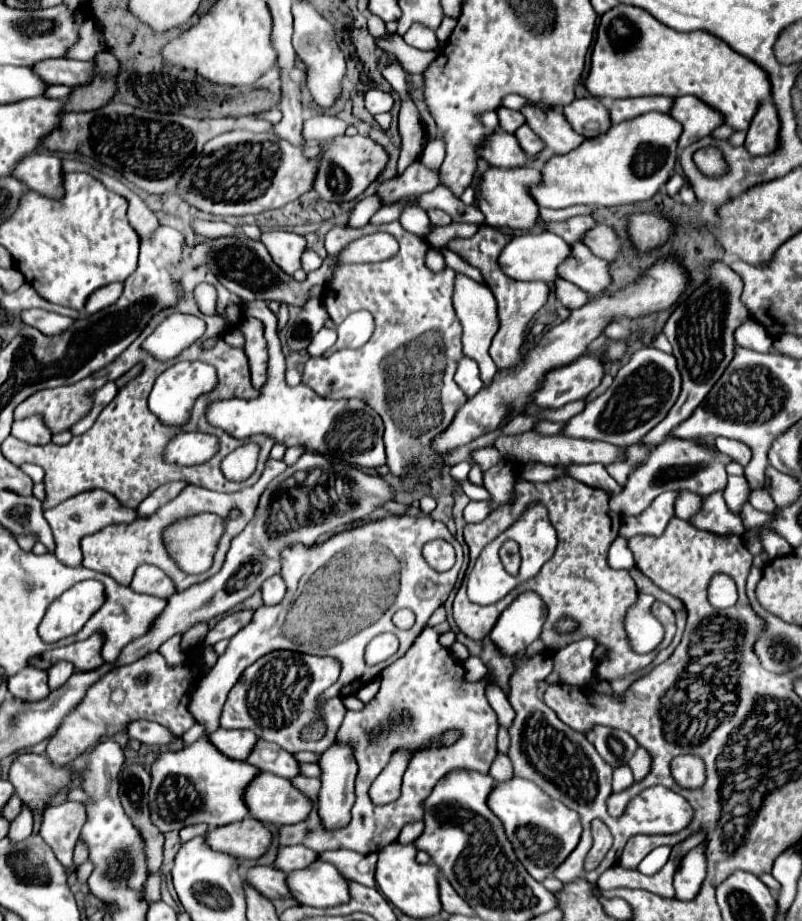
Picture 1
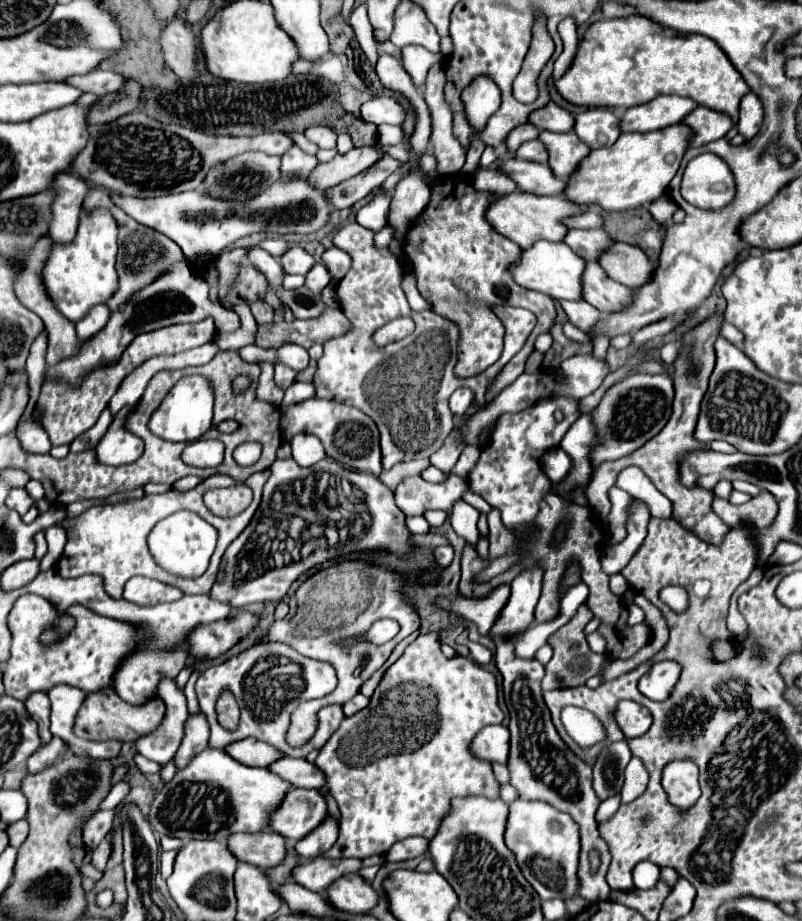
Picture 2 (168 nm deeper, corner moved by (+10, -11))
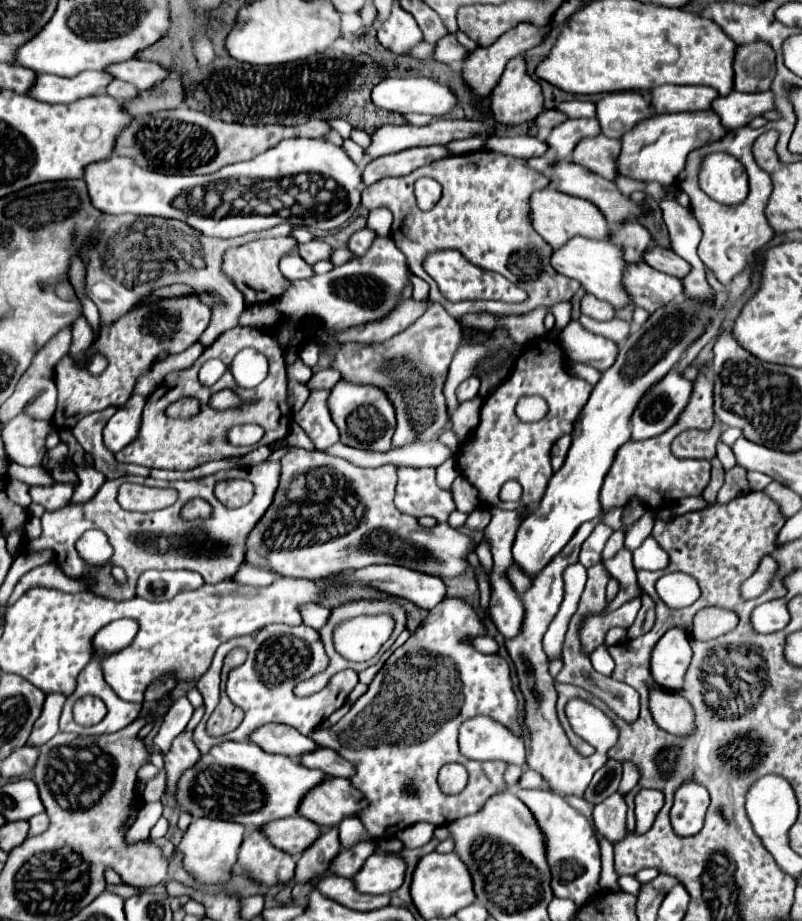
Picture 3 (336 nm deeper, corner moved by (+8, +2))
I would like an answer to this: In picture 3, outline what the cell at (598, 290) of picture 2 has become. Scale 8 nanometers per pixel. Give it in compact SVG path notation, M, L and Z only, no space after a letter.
M631 264L625 272L623 284L633 298L633 304L645 308L647 312L655 312L683 294L681 278L663 274L645 264Z

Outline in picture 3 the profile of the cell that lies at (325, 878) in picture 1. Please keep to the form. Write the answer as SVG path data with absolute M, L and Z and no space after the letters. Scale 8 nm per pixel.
M375 852L371 858L367 858L353 882L365 894L385 894L397 890L403 884L405 870L407 862L401 856Z

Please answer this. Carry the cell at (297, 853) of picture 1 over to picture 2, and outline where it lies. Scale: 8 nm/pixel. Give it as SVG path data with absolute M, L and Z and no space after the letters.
M317 857L305 865L297 865L291 871L291 879L309 891L325 891L335 879L347 873L355 873L367 865L381 865L383 857L367 857L367 859L325 859Z

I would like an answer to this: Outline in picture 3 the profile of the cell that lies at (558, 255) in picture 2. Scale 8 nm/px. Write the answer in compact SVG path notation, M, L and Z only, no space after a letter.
M575 236L563 248L553 252L551 264L555 270L559 270L559 274L565 274L565 276L581 282L581 286L589 294L597 296L599 300L609 302L615 310L621 310L631 304L631 296L627 294L627 290L623 286L623 272L629 266L629 262L623 258L623 246L613 244L609 240L591 240L591 238Z

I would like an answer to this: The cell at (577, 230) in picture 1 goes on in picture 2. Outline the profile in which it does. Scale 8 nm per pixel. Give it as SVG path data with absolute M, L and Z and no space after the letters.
M571 229L563 241L569 243L569 247L573 247L573 251L577 251L585 261L595 261L611 245L611 239L603 229Z

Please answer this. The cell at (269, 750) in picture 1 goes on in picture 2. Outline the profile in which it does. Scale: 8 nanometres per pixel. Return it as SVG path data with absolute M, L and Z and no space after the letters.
M281 757L269 765L269 771L281 775L281 779L285 779L287 783L293 783L293 787L321 789L325 785L323 773L313 763L307 763L305 759Z

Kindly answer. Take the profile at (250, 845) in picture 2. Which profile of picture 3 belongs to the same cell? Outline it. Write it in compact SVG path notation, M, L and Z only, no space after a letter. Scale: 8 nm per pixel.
M299 814L281 818L279 822L269 822L261 830L277 848L285 850L291 856L303 854L303 850L307 850L307 846L311 846L311 842L315 842L315 838L321 834L321 826Z

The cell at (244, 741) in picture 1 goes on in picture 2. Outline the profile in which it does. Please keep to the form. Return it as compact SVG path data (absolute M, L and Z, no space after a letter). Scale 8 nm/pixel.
M253 737L241 739L237 743L229 743L229 747L225 747L223 751L227 755L233 755L233 759L237 759L239 763L245 763L249 767L269 767L273 759L277 761L279 757L283 757L275 747L263 741L257 741Z

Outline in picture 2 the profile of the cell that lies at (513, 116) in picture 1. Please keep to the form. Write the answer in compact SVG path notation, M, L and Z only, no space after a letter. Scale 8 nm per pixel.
M525 123L521 127L515 127L511 133L509 133L509 139L505 139L505 145L507 145L507 151L513 153L521 143L525 141L531 141L531 139L537 139L539 135L539 129L531 123Z

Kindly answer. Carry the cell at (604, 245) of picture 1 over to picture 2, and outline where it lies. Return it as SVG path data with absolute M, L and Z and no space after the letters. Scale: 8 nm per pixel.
M613 243L613 251L605 251L601 259L597 259L605 273L625 287L639 287L651 279L655 265L647 259L647 255L627 243Z

